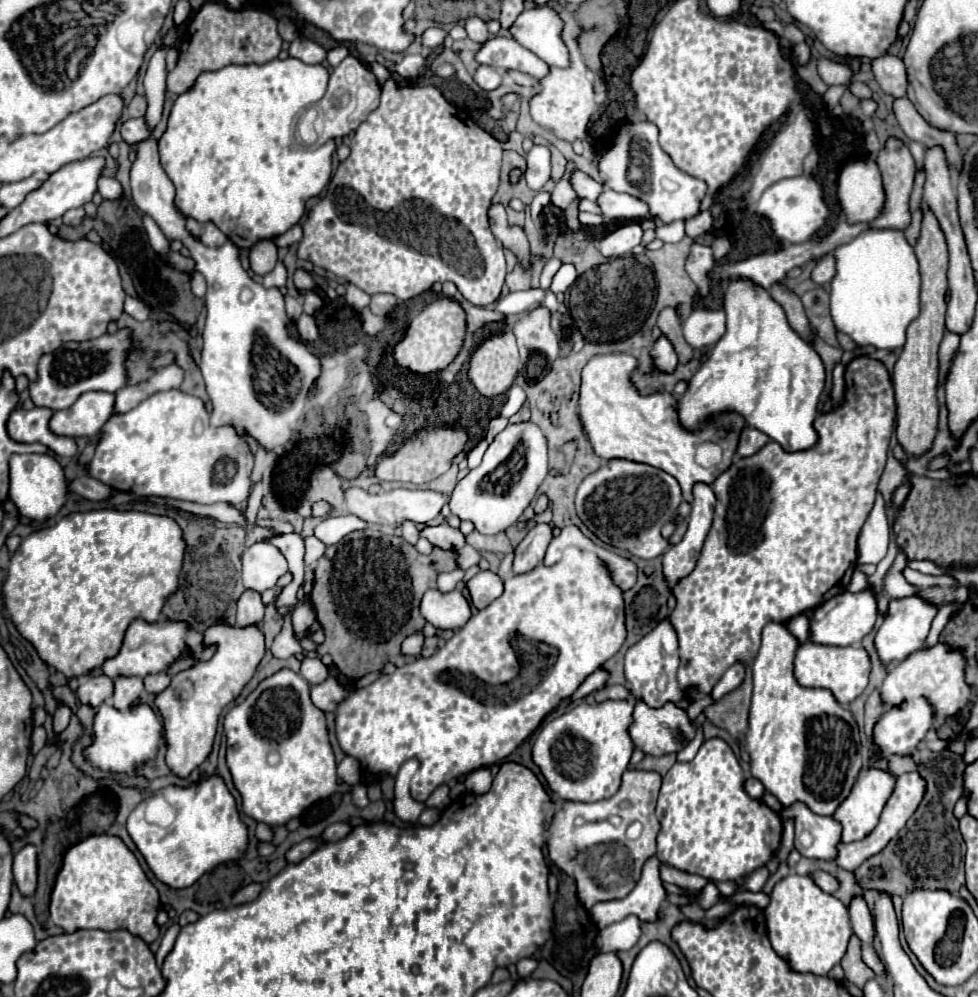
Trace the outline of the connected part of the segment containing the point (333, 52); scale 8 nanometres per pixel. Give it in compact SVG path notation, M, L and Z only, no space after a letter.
M335 46L335 48L327 50L327 62L329 62L331 66L337 66L347 54L349 54L347 46Z

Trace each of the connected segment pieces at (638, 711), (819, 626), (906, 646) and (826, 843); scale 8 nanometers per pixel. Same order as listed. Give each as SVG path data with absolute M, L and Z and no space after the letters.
M637 700L633 718L635 718L635 722L629 728L631 740L639 750L643 750L649 756L665 756L665 754L671 754L671 752L679 752L697 734L697 722L689 720L687 712L683 708L679 708L675 702L667 702L661 708L651 708L643 700Z
M869 586L867 590L861 592L841 592L833 596L831 600L823 602L811 620L811 636L813 642L817 644L827 644L827 646L851 646L859 644L875 626L877 620L877 594L875 588Z
M917 594L907 596L907 598L893 598L889 602L889 612L887 612L881 628L877 630L877 636L875 636L875 646L877 646L877 652L879 652L881 660L885 664L901 662L909 654L913 654L915 650L919 650L927 640L927 634L931 630L931 622L933 622L937 610L939 608L935 604L923 600Z
M795 802L781 812L783 820L795 822L795 848L805 858L833 860L841 842L841 824L831 816L813 814L803 802Z

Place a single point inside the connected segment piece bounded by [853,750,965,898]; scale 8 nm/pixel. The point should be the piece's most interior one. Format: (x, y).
(928, 853)

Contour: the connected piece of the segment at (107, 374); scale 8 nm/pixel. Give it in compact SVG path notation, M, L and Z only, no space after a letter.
M117 330L115 334L103 334L95 340L85 342L67 342L61 350L53 354L45 354L39 360L39 378L29 384L31 400L35 406L45 406L51 410L69 408L83 392L101 390L101 392L117 392L125 384L125 368L123 360L127 354L129 332Z

